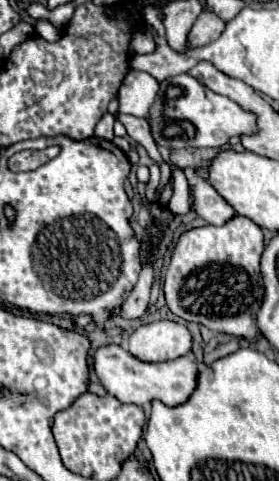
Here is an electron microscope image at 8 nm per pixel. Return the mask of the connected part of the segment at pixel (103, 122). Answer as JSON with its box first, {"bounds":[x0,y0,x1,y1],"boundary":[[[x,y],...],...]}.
{"bounds":[94,113,116,141],"boundary":[[[106,113],[106,115],[98,121],[98,125],[96,125],[96,129],[94,129],[94,135],[100,137],[100,139],[106,139],[106,141],[112,141],[112,139],[114,139],[114,131],[112,131],[114,121],[116,121],[116,119],[114,119],[110,113]]]}

